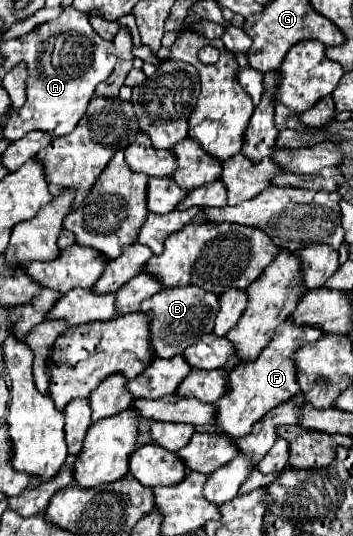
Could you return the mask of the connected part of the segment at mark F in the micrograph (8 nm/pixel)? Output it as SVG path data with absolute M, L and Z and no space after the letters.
M291 317L281 323L273 335L273 341L259 353L253 361L243 361L237 367L229 371L229 391L215 403L217 405L217 421L215 425L221 429L221 433L239 439L247 433L251 433L253 423L257 423L267 411L271 411L275 405L291 399L299 393L297 383L297 367L291 359L303 343L317 341L323 335L319 327L313 325L297 325Z

